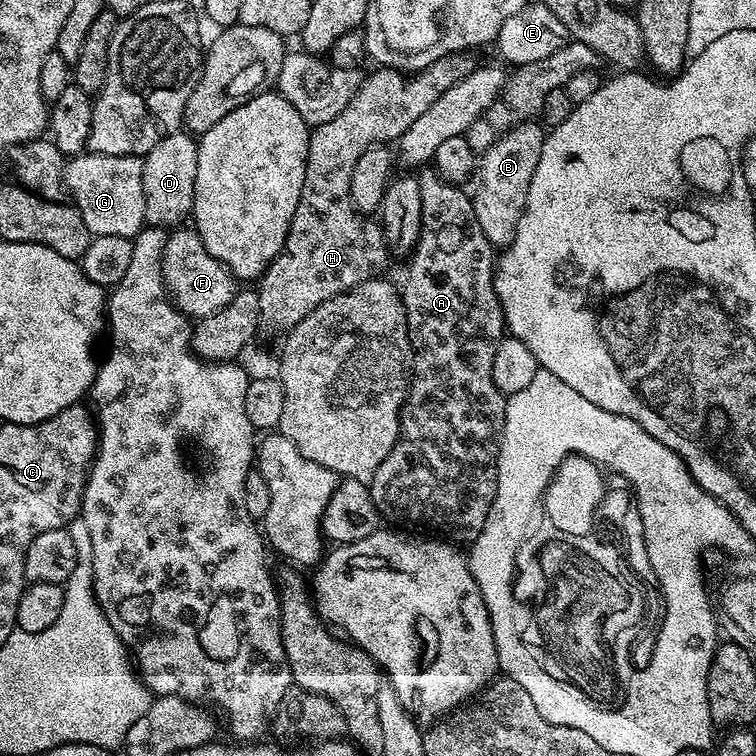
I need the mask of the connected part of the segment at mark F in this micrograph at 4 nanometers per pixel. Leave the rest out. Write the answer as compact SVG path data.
M192 226L177 227L169 235L164 247L162 270L164 284L168 287L176 307L189 318L209 316L222 310L222 306L230 303L238 291L238 281L232 271L222 262L218 262L218 258L214 258L210 250L206 250L202 238Z

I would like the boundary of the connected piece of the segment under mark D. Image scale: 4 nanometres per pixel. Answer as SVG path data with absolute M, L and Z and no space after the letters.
M181 130L162 138L162 142L158 142L158 146L154 146L154 150L143 157L142 182L146 194L146 221L149 225L176 226L189 219L194 202L194 178L198 174L196 146L197 141L187 131Z

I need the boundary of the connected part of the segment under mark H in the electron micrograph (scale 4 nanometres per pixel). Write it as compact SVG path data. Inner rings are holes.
M457 51L453 56L435 58L429 68L421 67L415 74L377 67L373 76L365 75L361 79L358 94L350 98L338 118L330 118L330 122L311 129L306 178L284 251L270 262L258 281L260 322L265 329L287 334L322 302L383 273L380 271L388 264L389 252L383 227L357 212L350 198L354 162L358 162L358 157L370 146L399 141L403 132L410 130L416 119L426 114L450 86L478 67L478 60L470 55L467 51Z

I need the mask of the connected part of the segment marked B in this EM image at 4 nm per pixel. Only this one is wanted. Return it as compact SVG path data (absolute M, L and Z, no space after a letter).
M529 122L527 124L519 124L516 128L511 128L502 138L498 138L498 142L494 142L494 146L490 146L478 160L478 176L480 172L480 185L477 186L476 192L474 191L474 199L472 205L474 206L474 214L478 218L478 226L482 226L482 234L486 234L486 238L497 249L503 250L516 239L516 231L518 230L518 224L524 214L524 207L528 201L528 195L530 194L531 183L534 182L534 170L538 170L538 162L542 158L542 150L544 149L544 137L546 135L545 129L541 127L539 123Z

